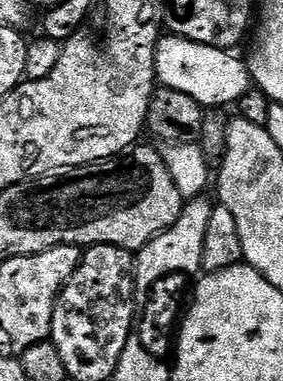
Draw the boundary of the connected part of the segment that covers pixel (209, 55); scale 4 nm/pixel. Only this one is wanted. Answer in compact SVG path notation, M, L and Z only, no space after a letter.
M163 35L157 44L158 82L174 91L187 93L204 108L224 108L226 104L236 104L244 92L252 88L252 79L249 65L233 54L178 35Z

